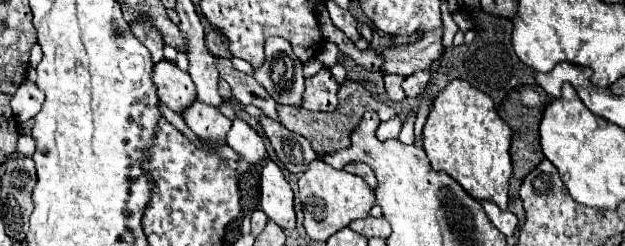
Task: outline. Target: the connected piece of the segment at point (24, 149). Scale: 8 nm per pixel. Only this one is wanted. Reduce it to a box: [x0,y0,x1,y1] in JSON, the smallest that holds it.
[17,135,35,157]

